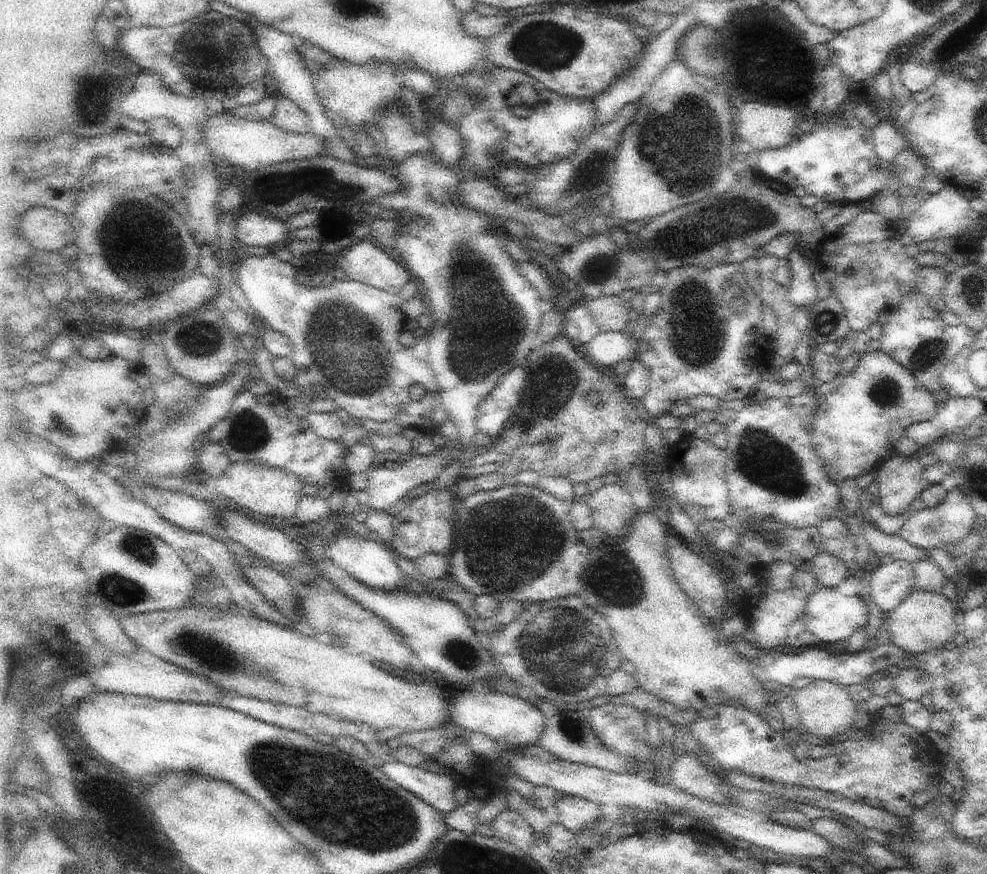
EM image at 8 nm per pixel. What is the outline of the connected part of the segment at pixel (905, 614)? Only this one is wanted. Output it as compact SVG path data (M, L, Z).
M912 588L908 598L888 616L891 642L912 654L947 648L953 645L954 636L960 631L959 623L954 619L958 609L944 594Z

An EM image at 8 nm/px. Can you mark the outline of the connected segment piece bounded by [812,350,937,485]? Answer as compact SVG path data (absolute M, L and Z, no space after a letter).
M882 350L866 351L855 370L840 380L840 386L821 398L816 412L812 446L824 462L828 478L840 485L848 478L860 478L898 453L895 444L912 424L934 418L937 405L934 396Z

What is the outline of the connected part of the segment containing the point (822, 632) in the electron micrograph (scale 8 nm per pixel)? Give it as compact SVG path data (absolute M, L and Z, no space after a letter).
M821 587L806 604L806 620L804 621L808 629L814 636L818 644L832 644L840 641L848 641L851 636L860 628L867 628L868 624L868 604L860 596L845 596L836 589Z

